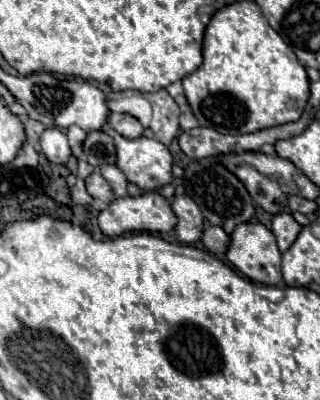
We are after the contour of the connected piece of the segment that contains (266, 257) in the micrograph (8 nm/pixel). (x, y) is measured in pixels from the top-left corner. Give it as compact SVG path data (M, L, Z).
M260 222L240 224L232 236L226 252L228 262L252 282L264 286L280 286L280 250L274 234Z

